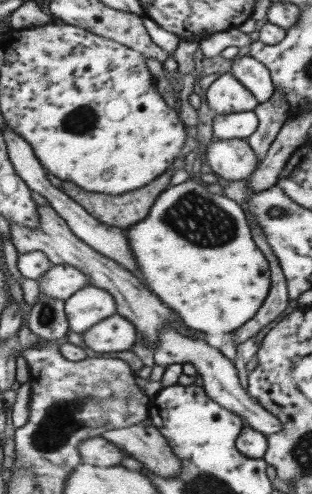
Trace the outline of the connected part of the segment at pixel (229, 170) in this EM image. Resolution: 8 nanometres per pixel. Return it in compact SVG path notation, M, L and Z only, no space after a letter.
M210 139L205 157L211 172L226 181L246 179L260 162L252 148L240 139Z

